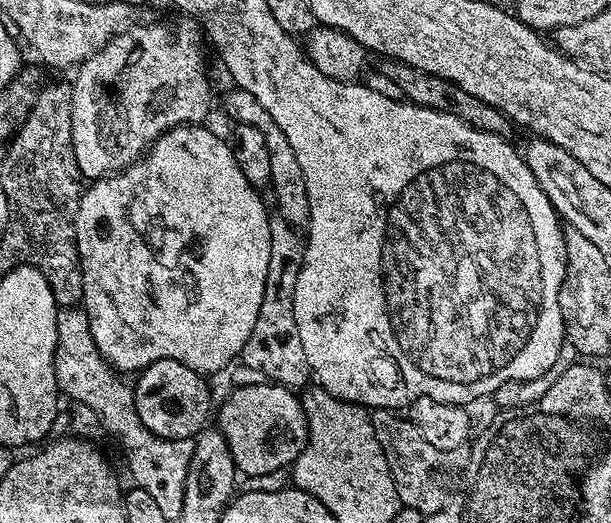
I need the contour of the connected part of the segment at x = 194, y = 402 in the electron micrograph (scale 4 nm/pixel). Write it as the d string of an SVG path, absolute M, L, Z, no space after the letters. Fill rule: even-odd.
M160 359L146 367L132 384L135 409L151 433L164 439L193 439L206 429L209 419L209 387L206 376L187 365L170 359Z

